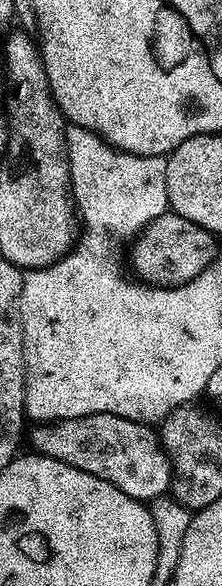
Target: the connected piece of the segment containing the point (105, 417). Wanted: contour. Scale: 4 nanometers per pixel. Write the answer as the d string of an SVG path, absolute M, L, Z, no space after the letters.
M90 414L82 418L40 422L32 432L33 453L58 458L78 470L86 470L86 474L94 474L94 478L102 478L110 482L110 486L118 486L122 494L130 494L130 498L151 502L165 495L172 483L172 464L168 455L160 446L160 437L147 424L139 424L130 418L118 418L114 414Z

